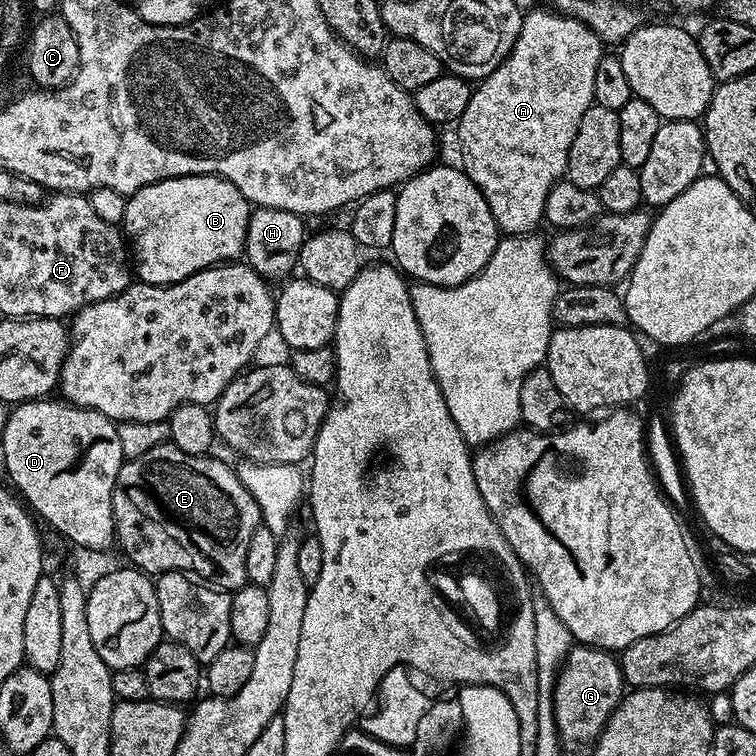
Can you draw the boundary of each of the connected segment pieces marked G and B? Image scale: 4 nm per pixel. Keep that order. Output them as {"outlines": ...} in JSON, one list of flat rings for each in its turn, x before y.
{"outlines":[[[587,646,571,648,552,691,554,718,561,745,572,752,579,748,591,749,625,695,626,685,620,661,611,651]],[[176,176,133,192,128,197,122,228,134,249,135,275,146,284,177,284,204,268,235,261,244,251,249,215,247,198,220,176]]]}

